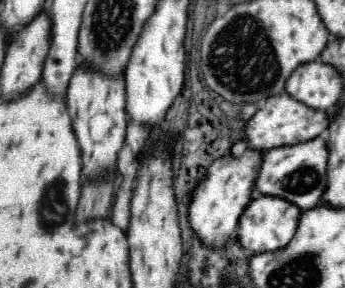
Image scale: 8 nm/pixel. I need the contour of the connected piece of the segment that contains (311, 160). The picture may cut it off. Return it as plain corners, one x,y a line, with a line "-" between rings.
317,136
309,141
274,147
265,151
261,174
255,183
255,194
275,195
298,205
302,210
321,202
327,191
329,148
326,136

